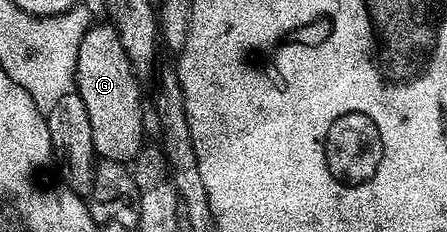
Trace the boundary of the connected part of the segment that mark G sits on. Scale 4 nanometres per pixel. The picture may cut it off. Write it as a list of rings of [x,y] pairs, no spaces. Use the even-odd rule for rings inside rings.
[[[110,22],[92,23],[87,33],[81,38],[81,46],[77,50],[77,70],[75,71],[74,91],[79,93],[81,102],[85,102],[85,110],[89,113],[89,126],[93,130],[93,146],[99,160],[112,160],[127,164],[134,161],[139,151],[145,147],[143,140],[143,92],[141,81],[135,76],[133,66],[129,62],[129,54],[125,54],[125,46],[121,46],[121,38],[115,25]]]

